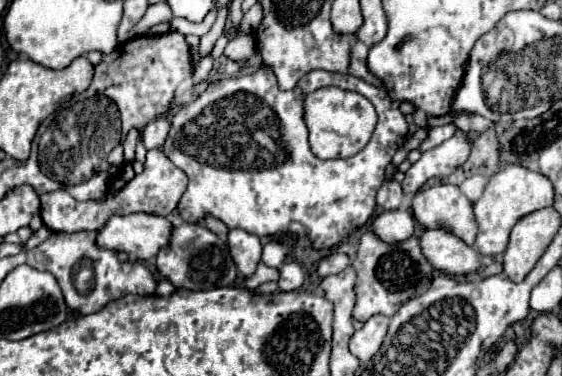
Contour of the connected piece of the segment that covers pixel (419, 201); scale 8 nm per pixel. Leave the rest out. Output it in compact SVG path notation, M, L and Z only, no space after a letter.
M439 183L439 185L431 185L431 187L417 191L413 195L413 215L423 229L433 227L433 225L437 227L437 223L441 223L443 229L459 235L467 245L475 243L477 221L475 221L475 215L473 215L473 203L459 191L457 185Z

